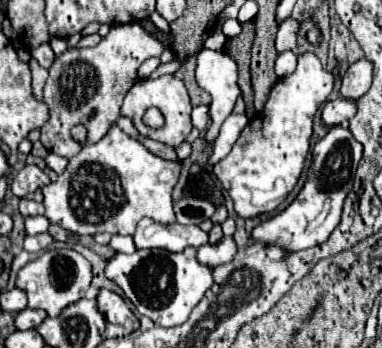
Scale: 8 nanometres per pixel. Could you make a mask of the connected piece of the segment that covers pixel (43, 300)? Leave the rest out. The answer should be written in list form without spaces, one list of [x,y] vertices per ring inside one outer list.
[[[54,249],[42,253],[38,259],[26,263],[16,277],[16,287],[22,289],[28,295],[28,307],[30,309],[44,309],[48,317],[58,317],[60,311],[82,299],[88,285],[92,281],[92,267],[88,259],[84,259],[80,253],[72,249]]]

